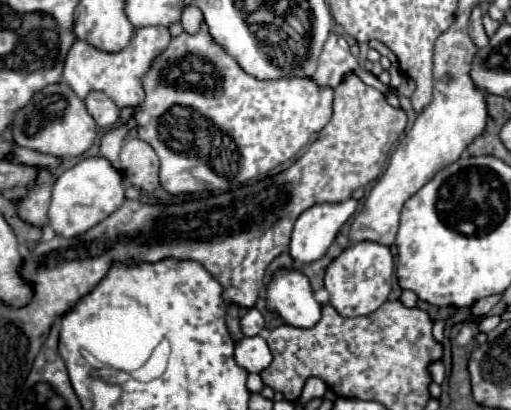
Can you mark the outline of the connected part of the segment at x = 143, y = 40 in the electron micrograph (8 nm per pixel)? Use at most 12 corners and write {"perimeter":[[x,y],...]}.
{"perimeter":[[164,26],[136,30],[120,52],[76,40],[62,78],[118,108],[146,96],[142,78],[166,50]]}

